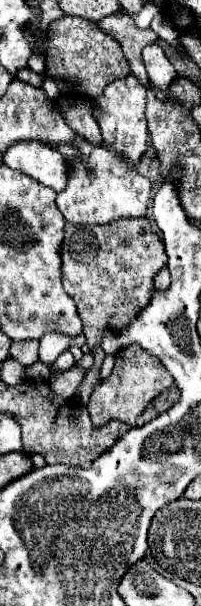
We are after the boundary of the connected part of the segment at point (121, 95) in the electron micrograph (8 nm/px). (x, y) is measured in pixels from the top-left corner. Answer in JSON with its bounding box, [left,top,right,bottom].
[93,74,149,164]

